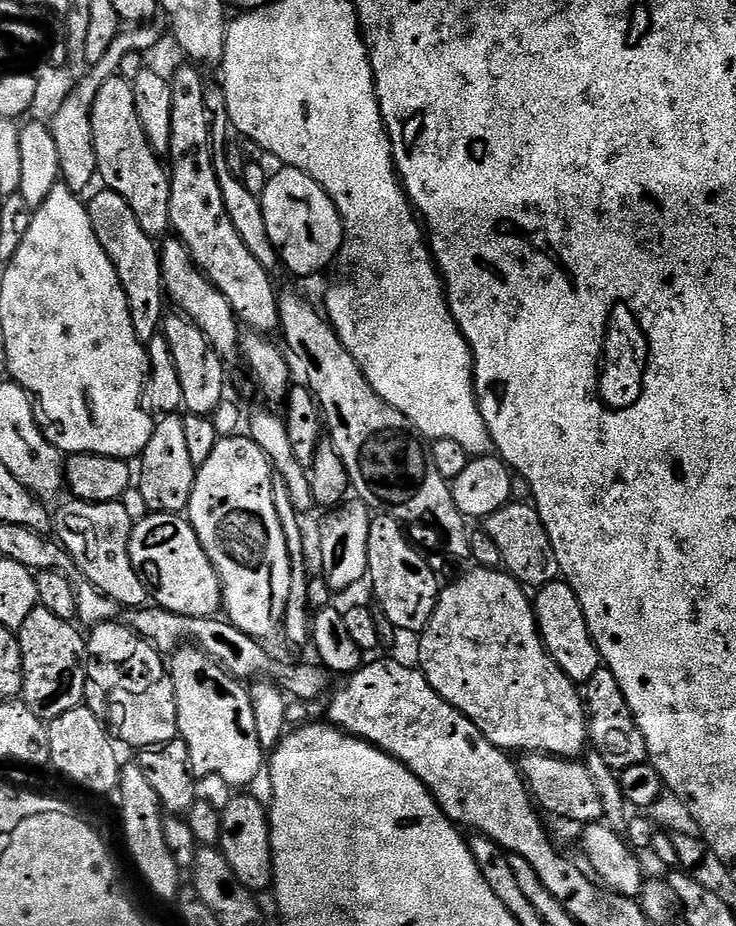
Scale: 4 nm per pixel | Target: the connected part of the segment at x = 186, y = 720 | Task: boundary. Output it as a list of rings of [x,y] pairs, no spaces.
[[[181,646],[171,653],[170,656],[170,675],[174,682],[174,690],[176,691],[176,731],[179,739],[186,742],[188,747],[188,762],[192,770],[192,775],[199,778],[201,776],[209,776],[210,774],[218,774],[218,778],[226,778],[226,782],[232,785],[233,789],[240,790],[243,784],[248,784],[260,772],[260,767],[265,767],[266,753],[258,742],[258,726],[254,726],[254,706],[250,702],[250,691],[241,681],[232,676],[224,669],[217,660],[212,660],[198,646]]]

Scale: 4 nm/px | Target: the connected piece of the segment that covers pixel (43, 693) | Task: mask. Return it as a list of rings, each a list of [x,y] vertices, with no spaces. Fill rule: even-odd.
[[[39,606],[18,629],[24,671],[22,699],[40,720],[53,720],[58,714],[66,714],[66,710],[74,710],[85,703],[84,688],[88,685],[86,636],[79,630],[73,621],[57,618],[50,610]]]

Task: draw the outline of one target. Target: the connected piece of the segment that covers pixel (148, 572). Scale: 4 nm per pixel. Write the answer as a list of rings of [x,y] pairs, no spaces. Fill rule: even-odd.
[[[153,512],[143,520],[135,521],[130,538],[130,558],[134,570],[148,587],[151,599],[159,607],[179,616],[215,617],[221,611],[224,603],[224,589],[220,586],[220,575],[210,562],[202,542],[198,542],[198,534],[194,534],[192,524],[183,515],[174,512]]]

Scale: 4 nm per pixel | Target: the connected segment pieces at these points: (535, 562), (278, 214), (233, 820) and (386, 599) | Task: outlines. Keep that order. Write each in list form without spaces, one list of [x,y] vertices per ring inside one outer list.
[[[509,503],[507,508],[487,517],[486,531],[490,534],[490,538],[494,538],[499,552],[502,553],[500,563],[503,571],[529,589],[539,590],[560,576],[558,558],[554,554],[550,534],[546,534],[546,526],[538,510],[531,503]]]
[[[287,166],[279,170],[281,172],[273,171],[269,175],[266,190],[259,197],[262,214],[266,218],[266,231],[269,232],[270,242],[274,242],[285,269],[288,267],[296,276],[312,276],[315,272],[330,267],[332,259],[341,255],[344,246],[344,224],[330,194],[326,194],[326,190],[322,190],[322,186],[314,182],[310,174]]]
[[[233,795],[230,806],[222,809],[222,834],[219,849],[226,862],[230,862],[230,870],[238,878],[243,888],[260,894],[263,888],[271,889],[274,881],[274,862],[272,861],[272,822],[269,809],[260,800],[252,796]]]
[[[376,514],[372,517],[370,538],[368,539],[368,576],[372,580],[372,592],[376,595],[375,603],[386,612],[386,617],[397,629],[412,630],[421,633],[430,622],[436,609],[436,601],[440,599],[442,584],[436,581],[432,568],[420,557],[420,552],[404,537],[401,521],[393,516]]]

